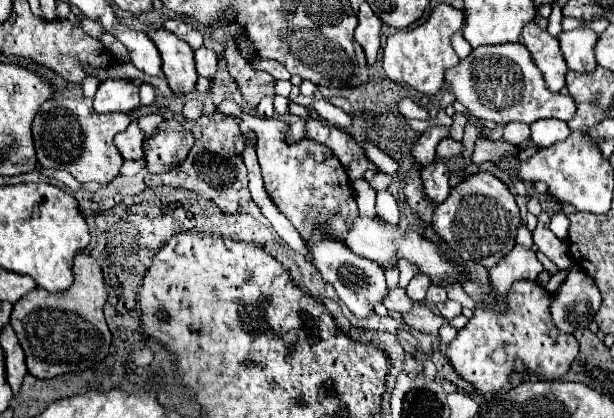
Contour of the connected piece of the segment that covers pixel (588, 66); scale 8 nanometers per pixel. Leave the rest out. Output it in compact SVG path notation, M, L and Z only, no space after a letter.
M579 28L571 32L561 32L559 42L569 70L585 72L585 74L595 70L597 62L593 56L593 48L597 44L597 34L593 30Z

